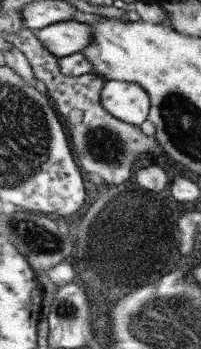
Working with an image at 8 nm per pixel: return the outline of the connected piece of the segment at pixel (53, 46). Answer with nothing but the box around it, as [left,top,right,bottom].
[33,21,93,57]

